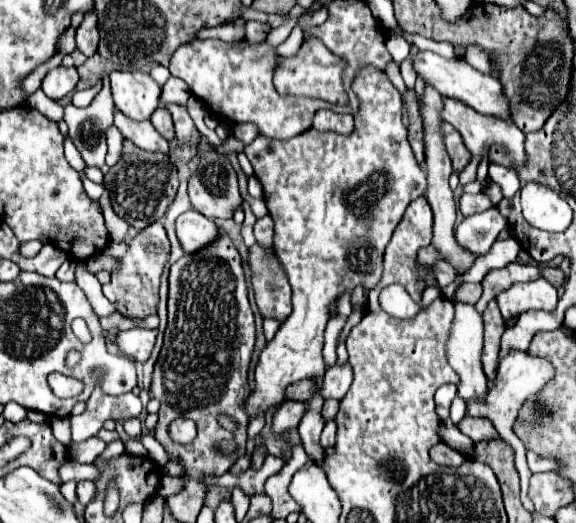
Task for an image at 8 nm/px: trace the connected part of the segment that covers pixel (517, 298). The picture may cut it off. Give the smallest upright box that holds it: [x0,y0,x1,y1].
[497,279,557,319]

